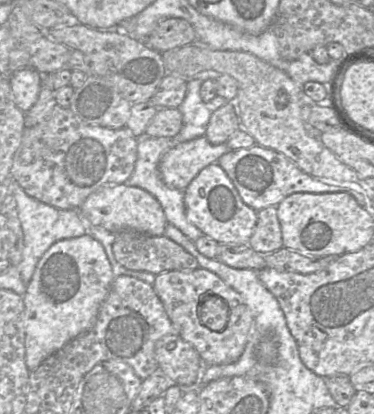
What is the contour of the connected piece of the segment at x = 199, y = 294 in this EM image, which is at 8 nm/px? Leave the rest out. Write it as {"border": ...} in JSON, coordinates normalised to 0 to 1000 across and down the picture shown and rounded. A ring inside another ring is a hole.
{"border":[[[532,645],[516,652],[444,655],[417,664],[409,693],[473,792],[473,809],[524,843],[545,882],[610,882],[642,865],[666,821],[674,756],[652,720],[583,664]],[[564,715],[591,717],[612,742],[612,771],[594,800],[561,797],[535,778],[529,763],[532,737]]]}

